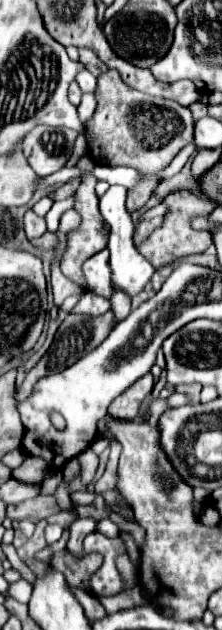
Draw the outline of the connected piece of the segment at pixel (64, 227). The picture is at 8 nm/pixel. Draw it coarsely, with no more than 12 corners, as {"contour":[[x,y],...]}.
{"contour":[[68,210],[60,218],[62,234],[80,226],[80,214]]}

